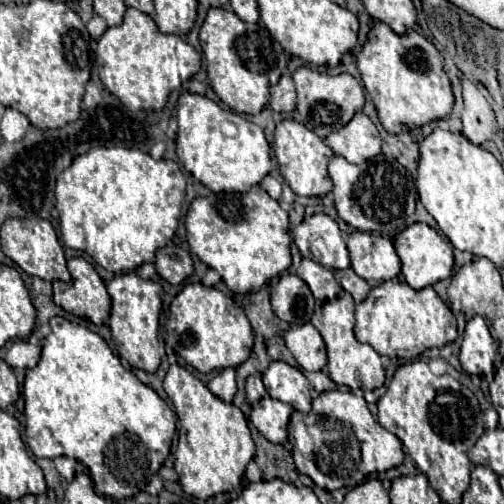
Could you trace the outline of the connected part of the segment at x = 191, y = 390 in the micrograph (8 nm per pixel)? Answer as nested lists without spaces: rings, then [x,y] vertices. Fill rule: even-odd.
[[[173,364],[163,388],[173,400],[179,418],[179,446],[175,452],[175,472],[179,474],[181,488],[195,498],[211,498],[221,492],[233,492],[241,486],[247,464],[253,460],[255,444],[243,412],[229,402],[213,396],[211,390],[195,378],[189,370]]]

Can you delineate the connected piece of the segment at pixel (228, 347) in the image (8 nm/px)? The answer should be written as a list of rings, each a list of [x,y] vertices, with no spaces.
[[[185,284],[183,290],[173,298],[169,316],[165,318],[165,342],[181,356],[187,364],[199,372],[213,372],[219,368],[235,368],[245,362],[253,348],[253,330],[245,312],[231,298],[217,288],[203,284]]]

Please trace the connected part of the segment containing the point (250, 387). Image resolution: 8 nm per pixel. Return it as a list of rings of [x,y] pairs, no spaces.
[[[259,374],[251,375],[245,383],[246,396],[250,401],[257,401],[267,395],[267,391]]]

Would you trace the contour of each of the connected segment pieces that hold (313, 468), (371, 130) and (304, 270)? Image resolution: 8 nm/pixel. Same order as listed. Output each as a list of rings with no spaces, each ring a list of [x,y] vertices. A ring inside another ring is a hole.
[[[329,390],[313,400],[309,414],[295,412],[289,426],[293,460],[301,474],[307,474],[319,488],[355,488],[373,472],[385,472],[403,464],[401,440],[381,428],[371,416],[365,398],[353,392]]]
[[[357,112],[347,126],[325,138],[325,144],[351,164],[365,162],[381,152],[381,136],[369,116]]]
[[[309,258],[301,260],[297,276],[303,278],[309,284],[315,300],[321,302],[321,304],[329,302],[331,298],[335,298],[339,294],[339,290],[341,290],[341,286],[337,284],[333,272],[327,270],[327,268],[323,268],[319,262],[309,260]]]

